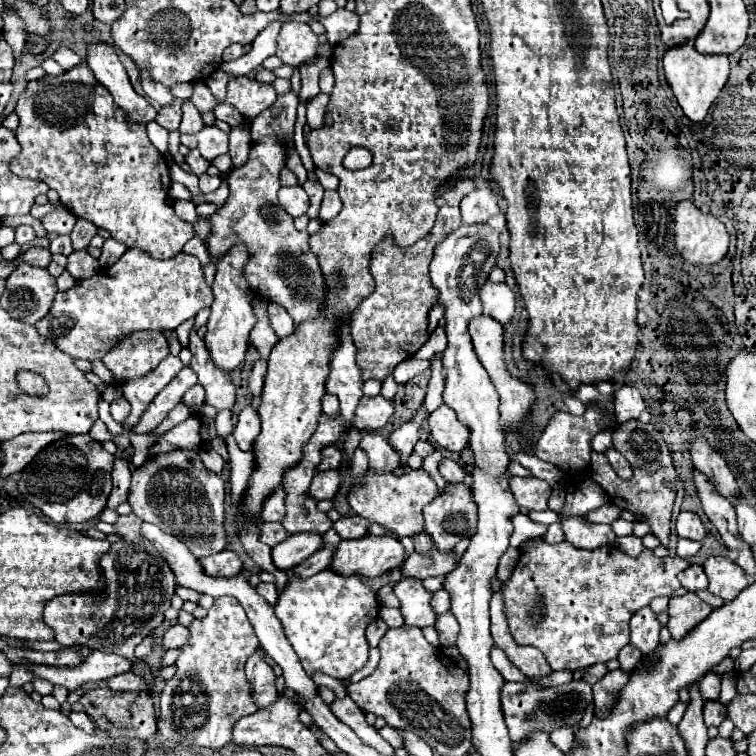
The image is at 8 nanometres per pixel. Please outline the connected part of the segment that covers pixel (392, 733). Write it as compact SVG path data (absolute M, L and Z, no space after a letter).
M384 726L384 728L380 728L380 730L378 730L378 734L380 734L386 742L390 742L390 744L392 744L392 748L400 748L400 746L402 746L402 738L396 734L396 730L394 730L394 728Z

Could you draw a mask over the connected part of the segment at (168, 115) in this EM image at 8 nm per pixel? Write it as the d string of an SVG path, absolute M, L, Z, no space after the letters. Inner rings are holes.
M176 100L176 106L162 108L162 110L158 112L158 116L156 116L156 122L158 122L162 128L166 128L168 132L178 130L178 126L180 126L180 118L182 118L180 106L182 106L182 102L180 102L180 100Z

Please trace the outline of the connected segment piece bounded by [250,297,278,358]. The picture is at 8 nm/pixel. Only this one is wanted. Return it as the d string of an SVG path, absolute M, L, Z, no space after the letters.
M256 297L252 302L254 302L254 313L257 317L257 322L256 326L252 328L252 332L250 332L250 344L258 350L258 354L262 358L268 358L270 356L270 350L278 342L274 330L270 328L270 322L268 322L268 312L266 309L269 302Z

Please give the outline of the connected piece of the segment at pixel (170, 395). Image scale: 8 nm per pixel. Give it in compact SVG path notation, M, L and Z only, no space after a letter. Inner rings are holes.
M186 366L180 370L180 374L150 402L148 410L140 416L140 420L132 426L132 434L148 434L168 416L168 412L182 400L184 392L192 388L198 382L196 374Z

